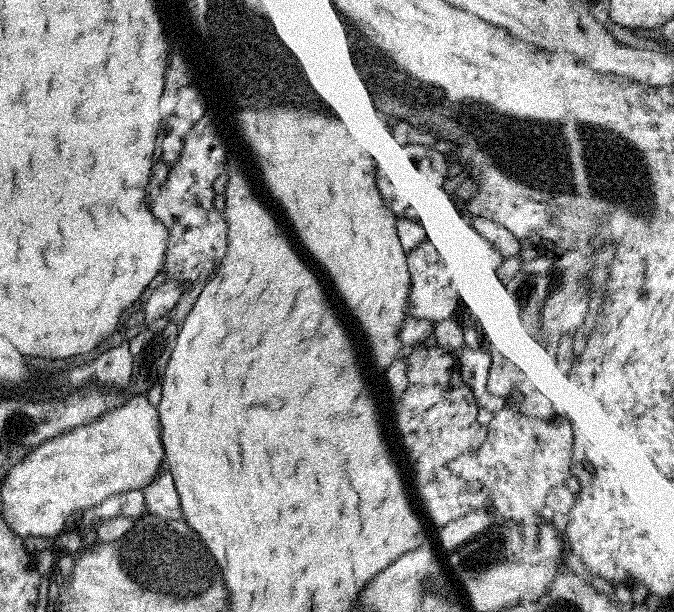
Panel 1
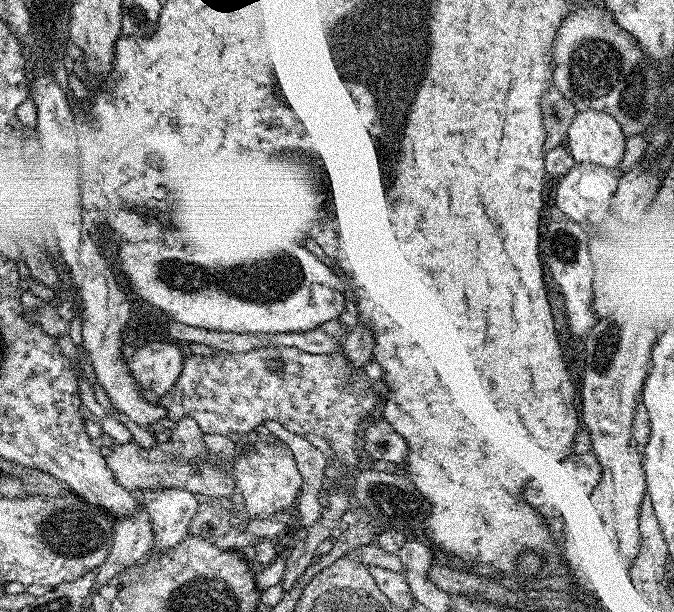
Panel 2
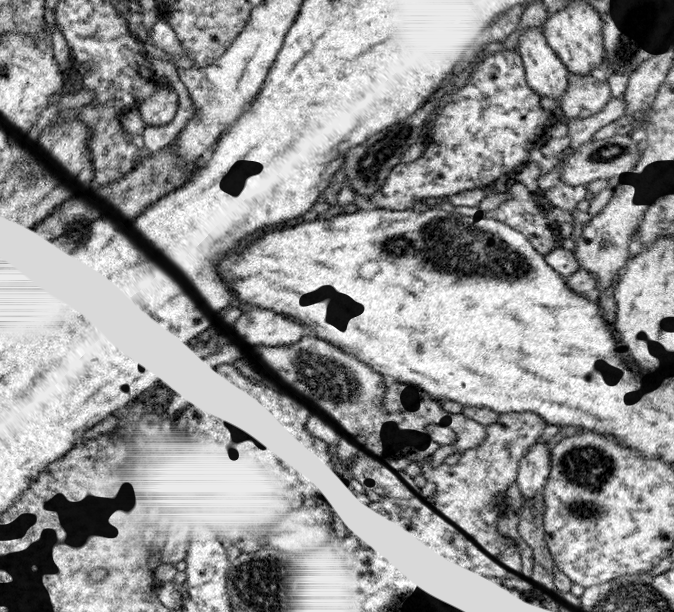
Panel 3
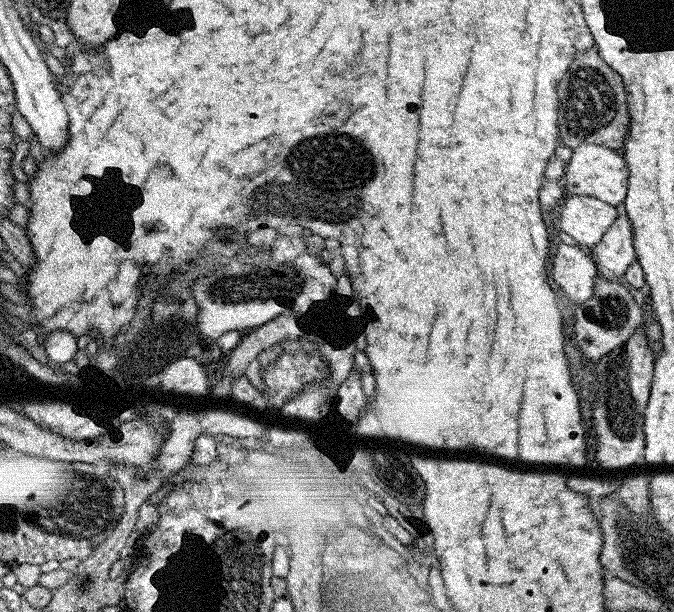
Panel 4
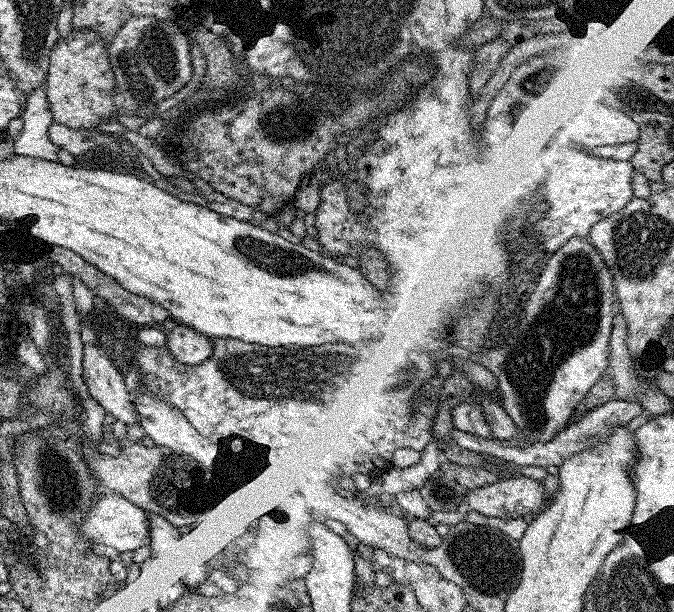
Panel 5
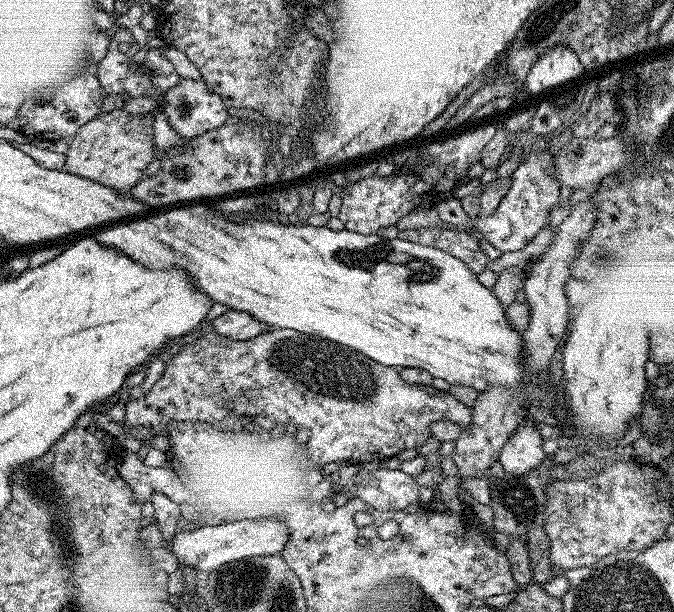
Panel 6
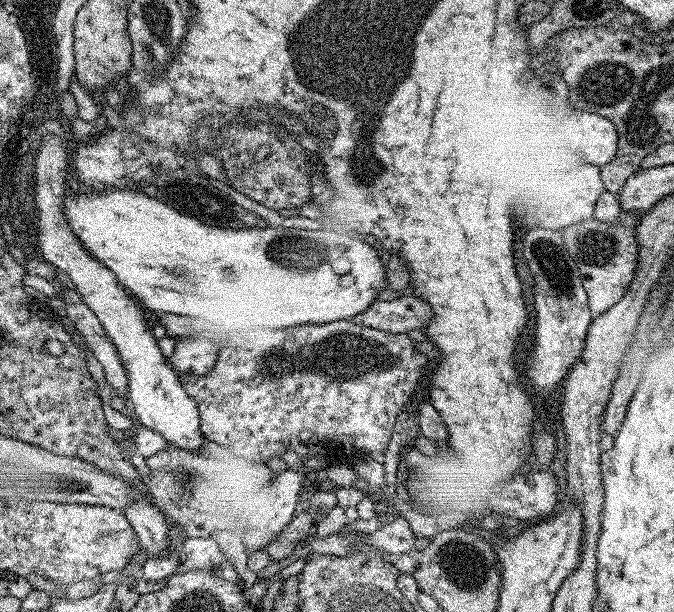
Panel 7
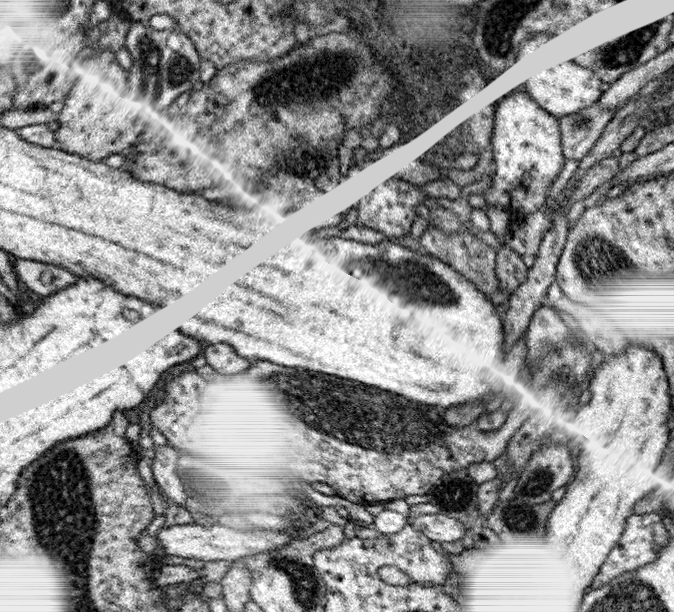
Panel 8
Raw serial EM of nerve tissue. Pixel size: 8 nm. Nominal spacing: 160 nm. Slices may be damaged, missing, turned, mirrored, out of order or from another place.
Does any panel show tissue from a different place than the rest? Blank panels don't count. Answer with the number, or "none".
1

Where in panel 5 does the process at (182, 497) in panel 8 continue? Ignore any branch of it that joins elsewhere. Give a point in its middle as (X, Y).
(105, 384)

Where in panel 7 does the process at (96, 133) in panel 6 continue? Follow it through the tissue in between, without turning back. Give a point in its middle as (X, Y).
(101, 47)

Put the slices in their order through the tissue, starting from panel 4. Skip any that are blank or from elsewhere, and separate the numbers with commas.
4, 2, 7, 5, 8, 6, 3

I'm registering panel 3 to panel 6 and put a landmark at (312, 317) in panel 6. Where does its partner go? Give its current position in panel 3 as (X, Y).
(320, 320)

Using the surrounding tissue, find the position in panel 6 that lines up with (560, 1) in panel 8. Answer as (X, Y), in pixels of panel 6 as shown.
(571, 28)

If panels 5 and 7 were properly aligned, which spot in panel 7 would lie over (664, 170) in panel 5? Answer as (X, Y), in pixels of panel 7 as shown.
(628, 173)

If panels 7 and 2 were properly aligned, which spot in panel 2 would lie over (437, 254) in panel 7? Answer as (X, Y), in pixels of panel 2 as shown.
(453, 266)

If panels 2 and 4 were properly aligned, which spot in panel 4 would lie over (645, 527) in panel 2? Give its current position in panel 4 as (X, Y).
(630, 519)

